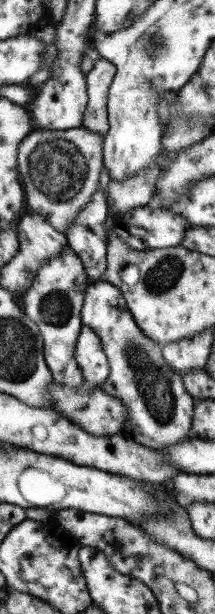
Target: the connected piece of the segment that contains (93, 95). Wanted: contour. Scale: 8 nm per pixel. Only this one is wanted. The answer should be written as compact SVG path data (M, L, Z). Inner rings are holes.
M102 57L95 61L93 69L86 74L88 102L82 126L99 134L101 138L110 128L107 101L115 73L115 64Z

